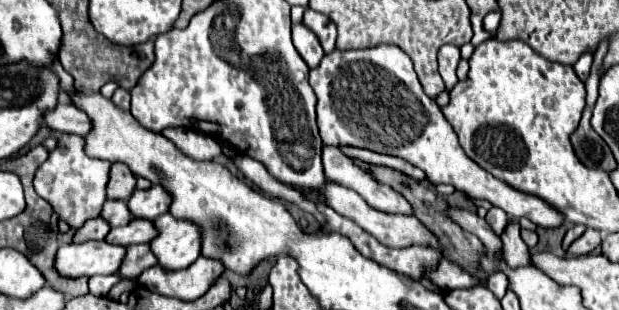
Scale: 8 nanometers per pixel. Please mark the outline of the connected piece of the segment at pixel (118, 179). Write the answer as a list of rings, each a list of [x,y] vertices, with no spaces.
[[[115,162],[111,166],[111,178],[107,184],[107,198],[109,200],[127,200],[135,190],[135,176],[127,164]]]

